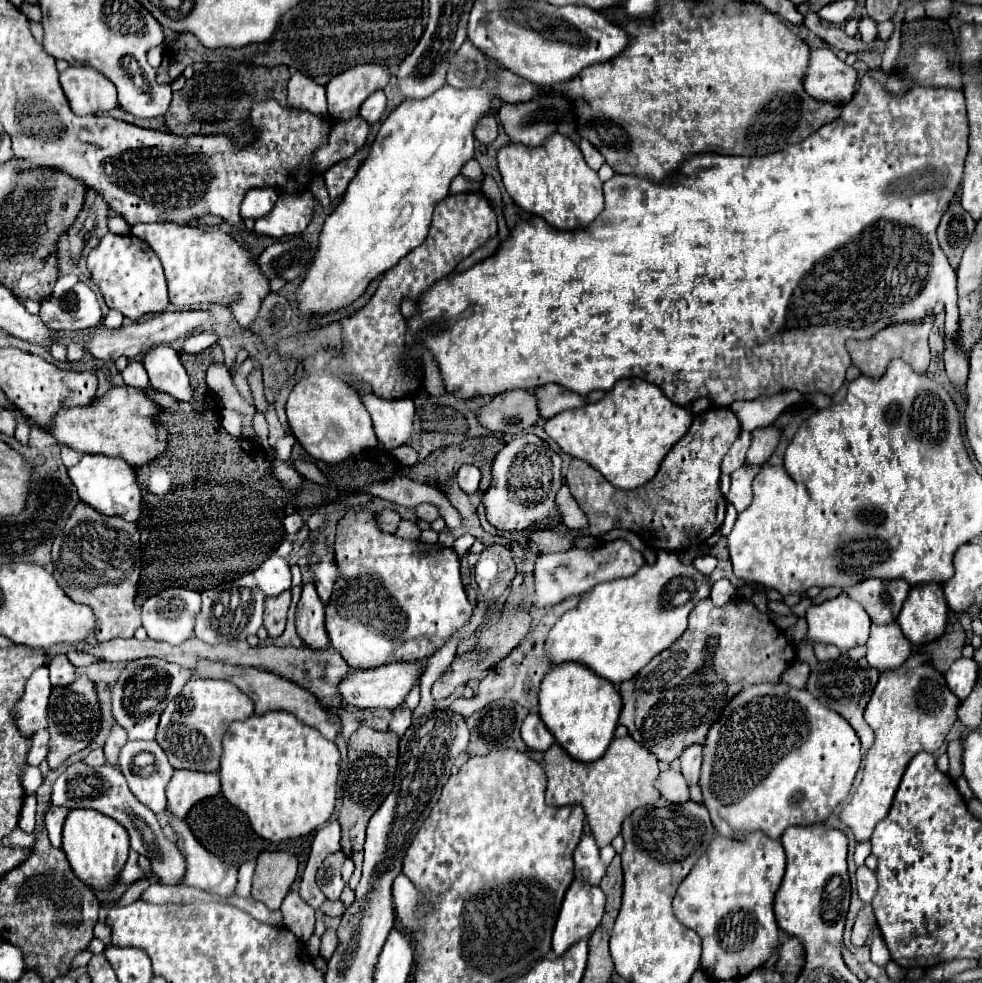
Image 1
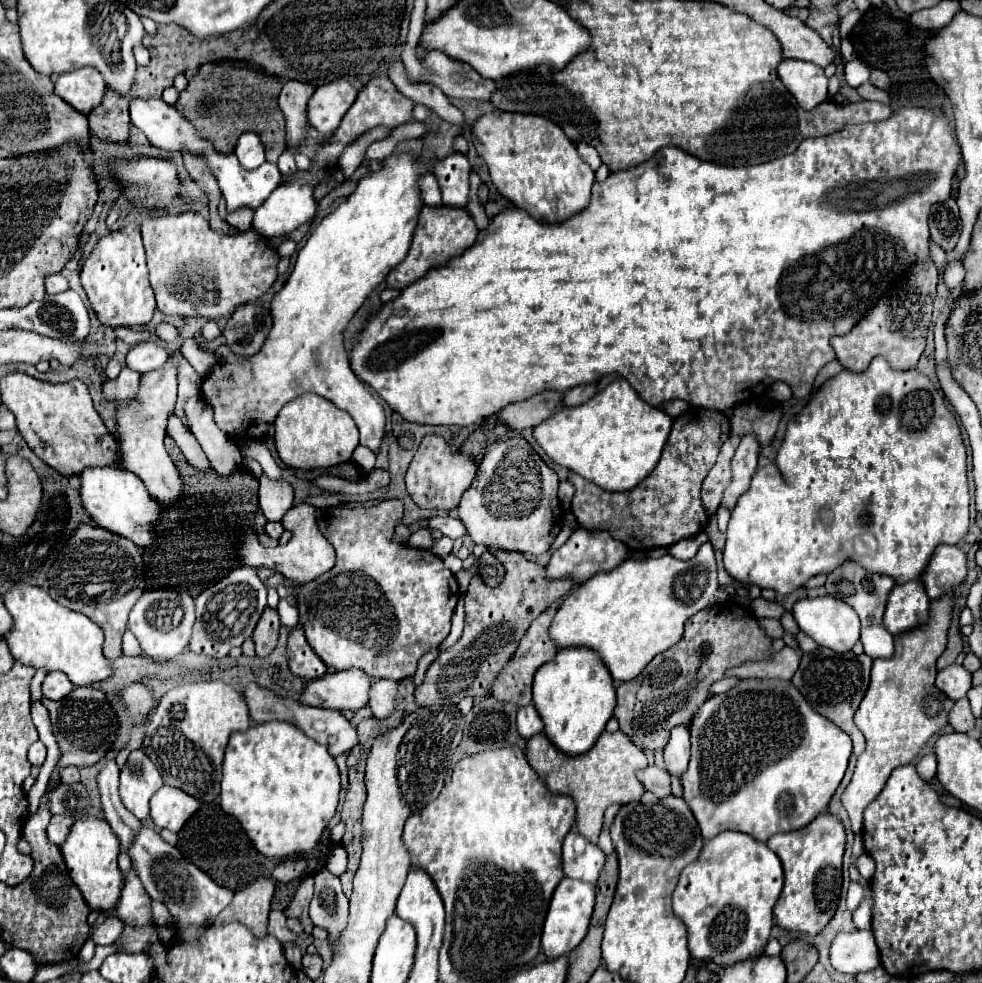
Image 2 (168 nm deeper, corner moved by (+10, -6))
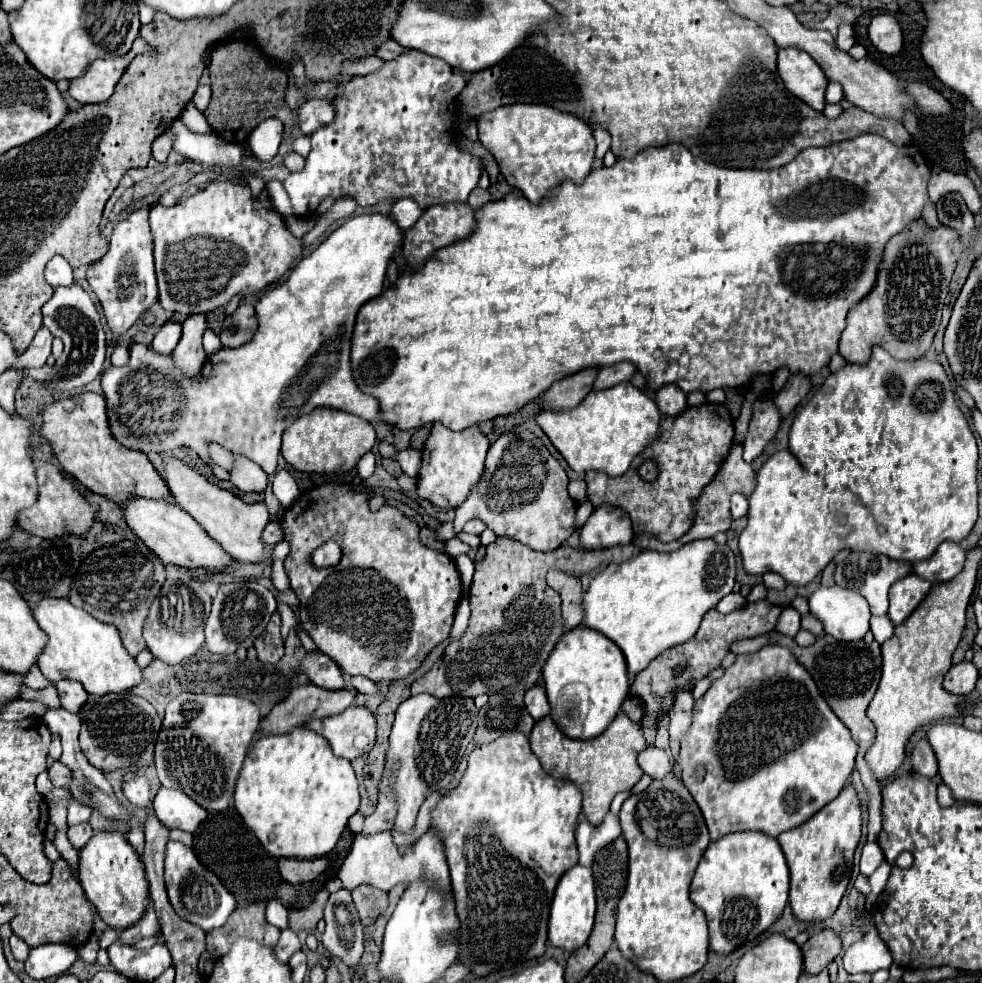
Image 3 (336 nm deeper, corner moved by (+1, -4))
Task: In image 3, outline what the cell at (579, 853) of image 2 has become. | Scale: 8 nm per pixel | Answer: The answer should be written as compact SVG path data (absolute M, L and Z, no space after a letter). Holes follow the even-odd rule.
M610 812L600 826L592 826L588 820L580 822L578 828L576 828L576 844L578 844L578 852L580 852L578 864L586 866L586 868L592 868L594 856L602 848L612 844L620 834L622 834L620 822Z

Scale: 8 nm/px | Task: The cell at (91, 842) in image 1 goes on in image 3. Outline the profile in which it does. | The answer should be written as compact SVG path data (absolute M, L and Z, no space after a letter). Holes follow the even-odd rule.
M94 832L92 840L88 840L88 844L80 850L78 878L86 898L96 906L100 918L108 926L124 930L144 914L148 904L148 880L144 876L144 864L122 832Z

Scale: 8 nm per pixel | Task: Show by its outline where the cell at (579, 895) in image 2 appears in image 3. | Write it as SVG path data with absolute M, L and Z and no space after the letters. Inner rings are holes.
M574 866L560 878L556 886L556 894L550 910L550 922L548 922L550 944L568 952L574 952L580 946L584 946L592 932L594 914L596 914L596 888L594 888L592 870L584 866Z

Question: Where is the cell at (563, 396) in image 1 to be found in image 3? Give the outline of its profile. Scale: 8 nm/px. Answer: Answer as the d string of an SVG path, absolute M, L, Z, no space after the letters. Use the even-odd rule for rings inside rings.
M620 362L614 366L604 366L598 370L598 378L594 382L594 390L606 390L612 388L624 380L630 380L636 368L630 362Z

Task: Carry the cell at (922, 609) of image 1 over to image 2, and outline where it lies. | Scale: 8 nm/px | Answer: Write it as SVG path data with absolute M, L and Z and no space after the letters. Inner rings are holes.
M911 580L907 584L895 584L883 616L883 626L893 634L901 634L915 626L921 626L929 614L929 598L923 590L921 580Z

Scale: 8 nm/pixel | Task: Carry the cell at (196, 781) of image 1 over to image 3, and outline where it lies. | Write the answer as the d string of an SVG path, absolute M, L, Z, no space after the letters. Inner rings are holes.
M176 788L158 790L154 798L154 812L166 828L178 828L184 832L194 832L206 818L206 810Z

